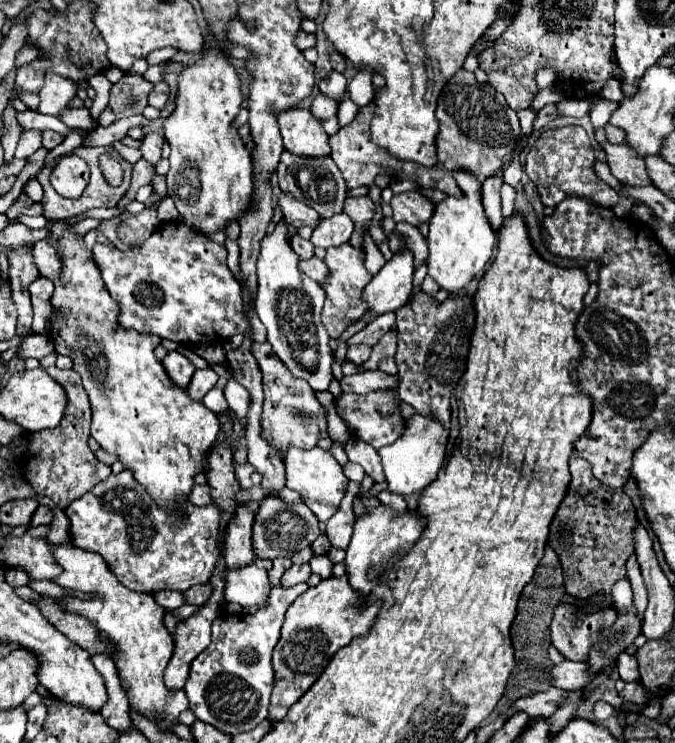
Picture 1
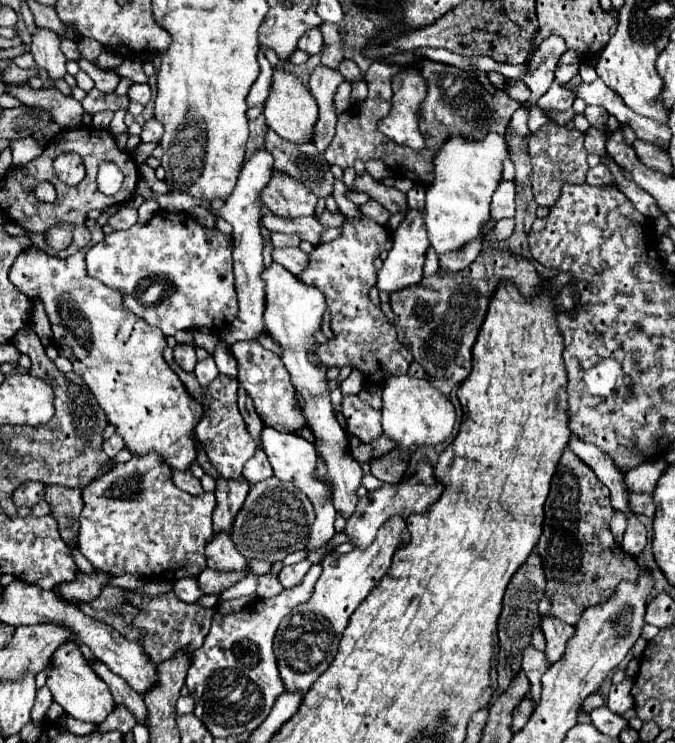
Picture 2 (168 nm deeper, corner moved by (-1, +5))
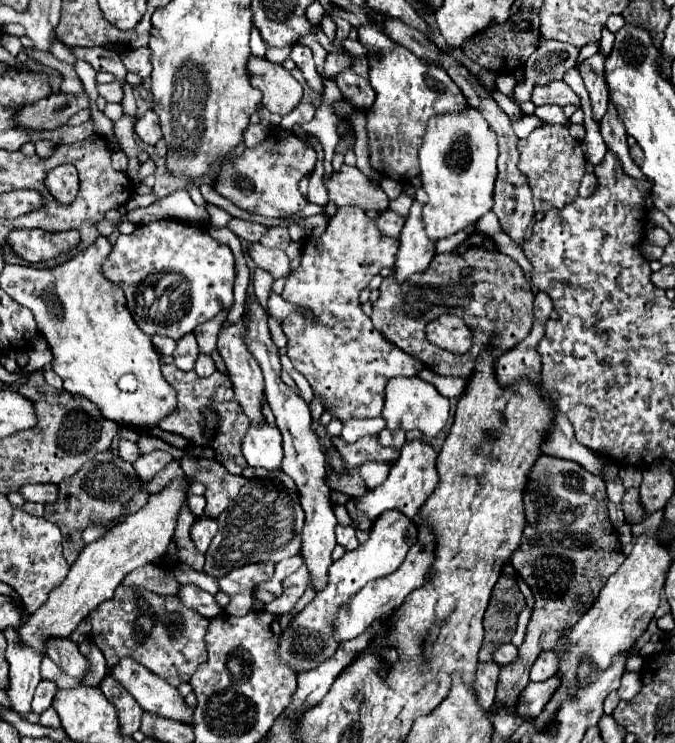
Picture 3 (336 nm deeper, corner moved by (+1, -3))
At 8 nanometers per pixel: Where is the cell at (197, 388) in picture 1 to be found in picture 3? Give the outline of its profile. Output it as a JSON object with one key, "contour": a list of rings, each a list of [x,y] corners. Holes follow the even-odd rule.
{"contour":[[[199,355],[197,357],[197,363],[195,363],[195,371],[199,373],[199,377],[209,377],[215,373],[215,365],[213,365],[213,359],[209,355]]]}

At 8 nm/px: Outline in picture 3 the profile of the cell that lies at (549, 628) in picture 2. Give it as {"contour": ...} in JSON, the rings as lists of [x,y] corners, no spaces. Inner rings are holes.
{"contour":[[[541,653],[531,667],[531,681],[543,681],[553,677],[559,669],[559,659],[555,653]]]}

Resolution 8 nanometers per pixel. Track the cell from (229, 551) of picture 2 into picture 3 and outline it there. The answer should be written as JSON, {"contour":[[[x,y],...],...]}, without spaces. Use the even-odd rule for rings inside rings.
{"contour":[[[201,515],[199,519],[193,521],[191,525],[191,541],[195,543],[195,547],[205,553],[207,551],[207,545],[211,543],[211,537],[215,537],[215,519],[207,517],[207,515]]]}

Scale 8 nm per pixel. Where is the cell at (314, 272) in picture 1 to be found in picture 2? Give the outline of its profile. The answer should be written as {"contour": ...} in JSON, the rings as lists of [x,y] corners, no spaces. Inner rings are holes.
{"contour":[[[273,249],[273,261],[281,263],[293,275],[301,275],[303,269],[309,265],[309,255],[297,249]]]}

